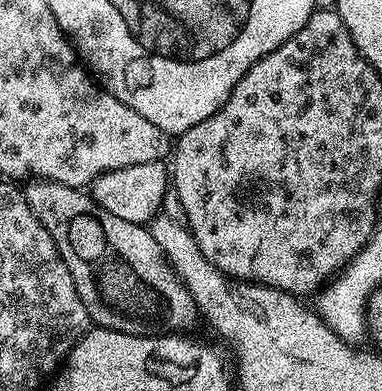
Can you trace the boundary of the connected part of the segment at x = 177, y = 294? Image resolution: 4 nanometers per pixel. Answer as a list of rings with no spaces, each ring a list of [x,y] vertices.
[[[30,179],[25,182],[24,192],[28,207],[40,219],[40,223],[52,235],[68,271],[72,271],[72,279],[76,283],[76,291],[88,311],[91,322],[95,326],[112,331],[124,331],[128,335],[141,337],[161,337],[164,333],[182,333],[194,320],[199,320],[198,305],[188,287],[178,277],[170,265],[168,258],[160,251],[156,239],[152,239],[146,225],[127,223],[104,211],[90,196],[89,192],[73,189],[64,183]]]

